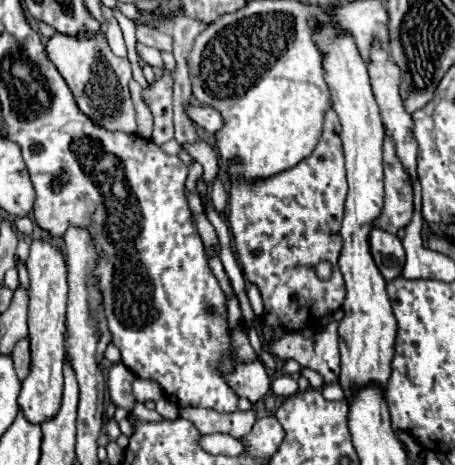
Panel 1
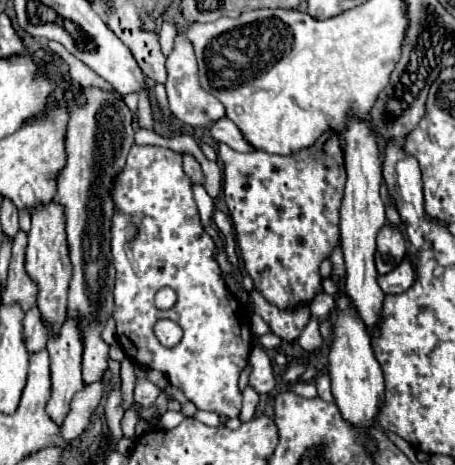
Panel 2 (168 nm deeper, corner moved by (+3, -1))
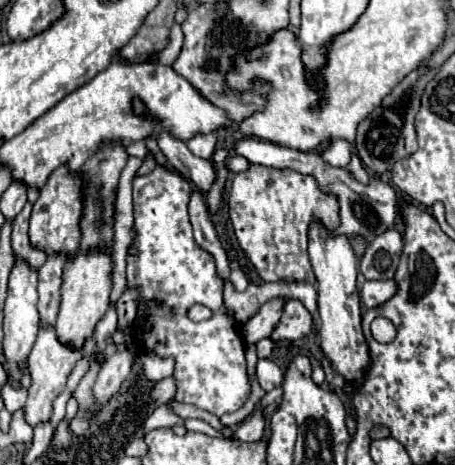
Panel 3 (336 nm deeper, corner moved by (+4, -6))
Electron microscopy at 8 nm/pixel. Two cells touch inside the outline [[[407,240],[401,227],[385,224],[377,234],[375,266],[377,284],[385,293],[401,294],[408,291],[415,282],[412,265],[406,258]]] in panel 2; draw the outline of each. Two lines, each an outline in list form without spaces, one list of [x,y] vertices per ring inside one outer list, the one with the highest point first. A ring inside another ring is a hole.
[[[385,224],[377,234],[375,266],[378,276],[397,268],[406,258],[407,240],[401,227]]]
[[[403,258],[403,262],[393,271],[380,275],[377,279],[377,284],[385,296],[405,293],[413,285],[413,282],[415,282],[415,273],[407,258]]]

